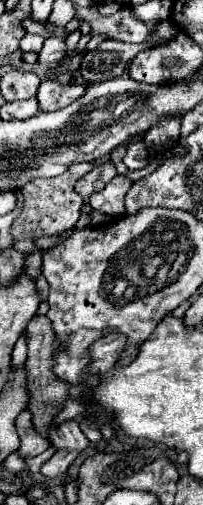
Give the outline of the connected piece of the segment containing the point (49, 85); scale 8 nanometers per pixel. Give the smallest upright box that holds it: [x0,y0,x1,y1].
[38,80,86,110]

